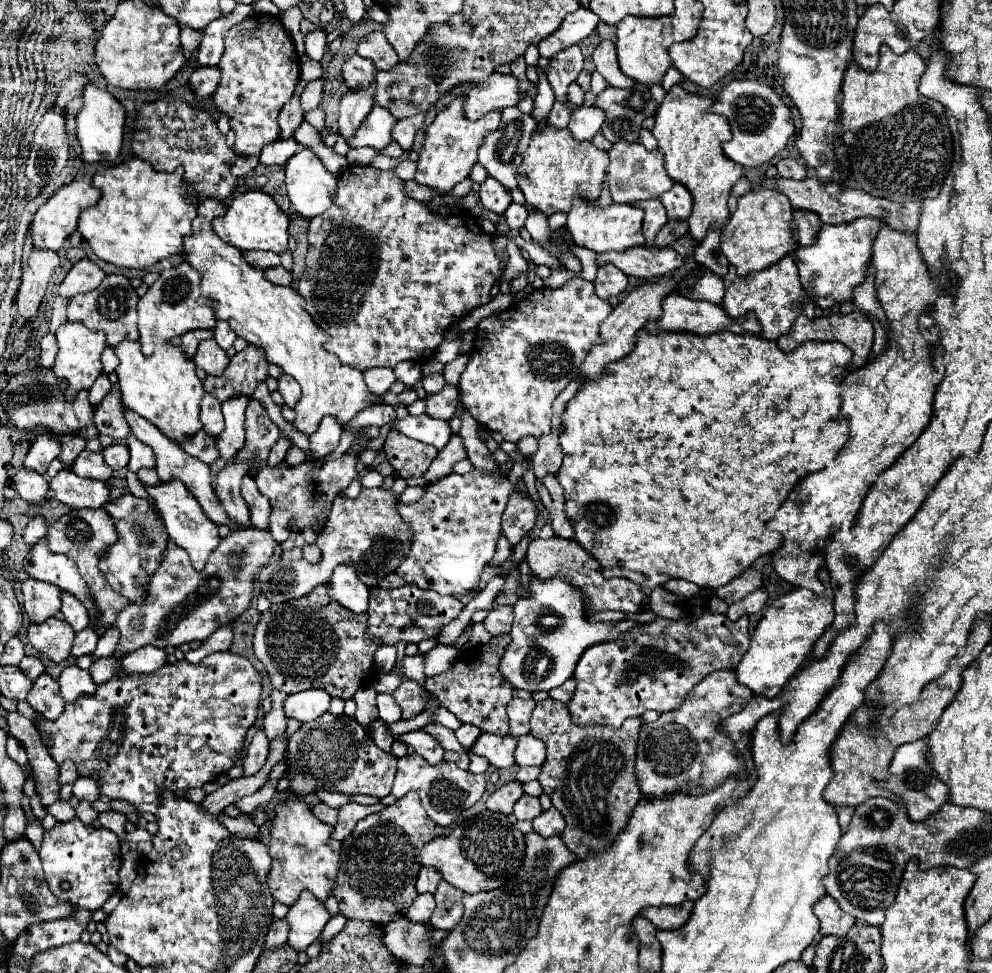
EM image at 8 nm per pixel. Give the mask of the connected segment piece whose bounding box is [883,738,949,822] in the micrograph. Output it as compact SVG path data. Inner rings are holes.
M927 738L899 746L891 760L891 776L889 776L887 784L883 784L885 790L893 792L905 804L909 818L915 822L921 822L921 820L929 818L931 814L935 814L947 802L947 796L949 796L947 784L943 784L943 780L937 776L937 772L927 762L927 756L925 756L927 748L929 748Z

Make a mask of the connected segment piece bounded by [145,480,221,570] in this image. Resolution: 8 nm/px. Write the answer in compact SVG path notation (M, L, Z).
M167 480L157 486L145 486L145 490L147 490L149 498L153 500L159 516L163 518L169 538L189 554L195 570L203 570L207 556L213 552L213 548L217 548L217 544L221 540L217 534L217 524L207 520L207 516L201 512L201 506L197 504L197 500L193 496L189 496L187 488L183 488L183 484L179 480Z

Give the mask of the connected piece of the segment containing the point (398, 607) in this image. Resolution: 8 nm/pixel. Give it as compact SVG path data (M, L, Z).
M403 586L395 590L373 588L367 610L367 632L369 636L383 640L383 644L397 644L399 640L419 644L421 640L437 638L441 628L455 620L461 610L463 604L455 596L441 596L433 590L417 590L415 586Z

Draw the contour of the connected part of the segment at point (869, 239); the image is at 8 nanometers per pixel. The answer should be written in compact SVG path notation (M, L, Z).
M857 218L851 224L823 226L813 246L799 246L795 250L801 284L811 294L813 302L819 308L825 310L831 308L833 304L853 300L853 290L867 278L867 266L871 262L871 246L881 226L883 226L881 220L877 218Z

